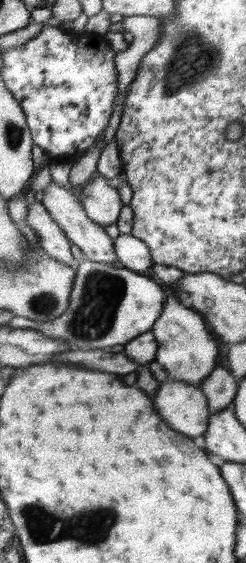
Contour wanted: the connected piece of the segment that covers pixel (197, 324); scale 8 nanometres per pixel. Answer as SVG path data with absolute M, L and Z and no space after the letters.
M167 294L165 308L155 320L151 331L155 333L155 340L159 343L154 361L163 366L168 378L188 383L199 389L207 374L211 374L216 367L217 354L219 354L217 342L209 333L204 318L189 304L181 302L172 294Z

